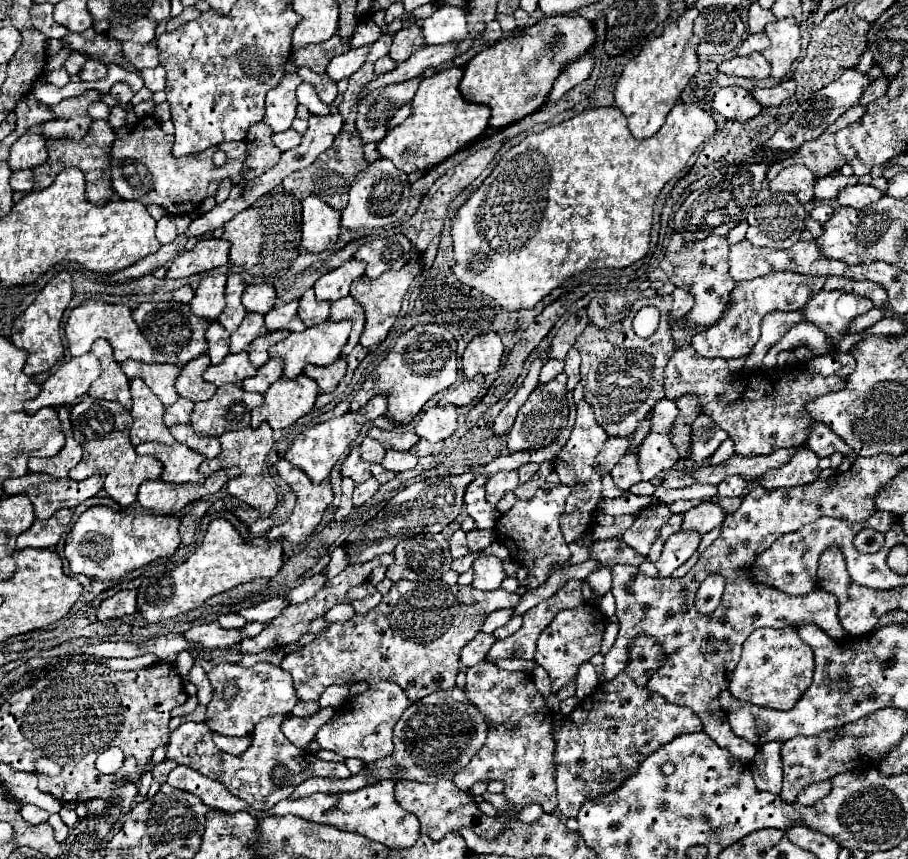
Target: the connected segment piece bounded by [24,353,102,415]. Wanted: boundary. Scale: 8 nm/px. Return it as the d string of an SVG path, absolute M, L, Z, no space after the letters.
M94 353L72 357L42 383L38 397L24 403L26 413L32 415L42 407L58 407L74 403L80 395L84 395L90 389L92 381L100 375L100 369L102 365Z

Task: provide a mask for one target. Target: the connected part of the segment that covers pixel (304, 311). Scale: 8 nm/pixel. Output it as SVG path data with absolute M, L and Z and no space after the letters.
M308 289L302 295L298 315L306 323L306 327L316 325L316 323L324 323L328 319L328 313L330 313L330 301L318 301L314 295L314 289Z

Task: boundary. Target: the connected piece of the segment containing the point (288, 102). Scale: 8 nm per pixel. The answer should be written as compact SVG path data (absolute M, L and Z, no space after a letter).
M296 73L284 75L282 81L268 91L266 95L266 115L264 123L272 127L272 131L286 131L292 125L296 115L296 87L300 79Z

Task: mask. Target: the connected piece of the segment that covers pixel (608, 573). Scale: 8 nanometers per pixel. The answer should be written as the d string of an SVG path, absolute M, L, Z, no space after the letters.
M600 567L589 574L588 583L592 589L592 593L596 595L604 595L608 593L612 586L612 569L609 567Z

